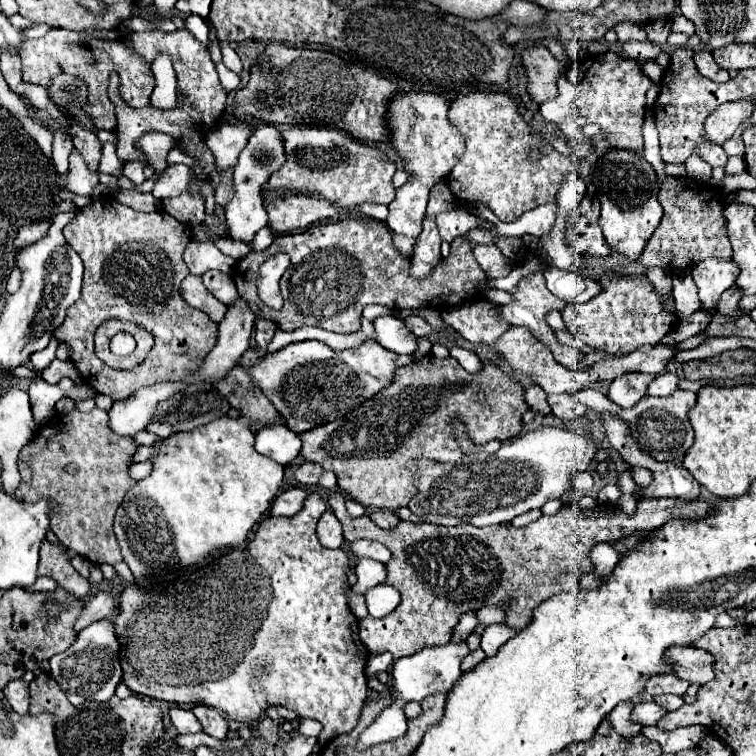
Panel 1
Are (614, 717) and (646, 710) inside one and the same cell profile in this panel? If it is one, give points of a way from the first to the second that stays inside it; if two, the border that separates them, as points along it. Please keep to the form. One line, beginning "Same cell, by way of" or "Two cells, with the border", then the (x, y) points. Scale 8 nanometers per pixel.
Two cells, with the border (635, 704), (633, 705), (633, 711), (631, 711), (631, 721), (635, 721), (635, 723), (639, 723), (639, 725), (644, 726)

